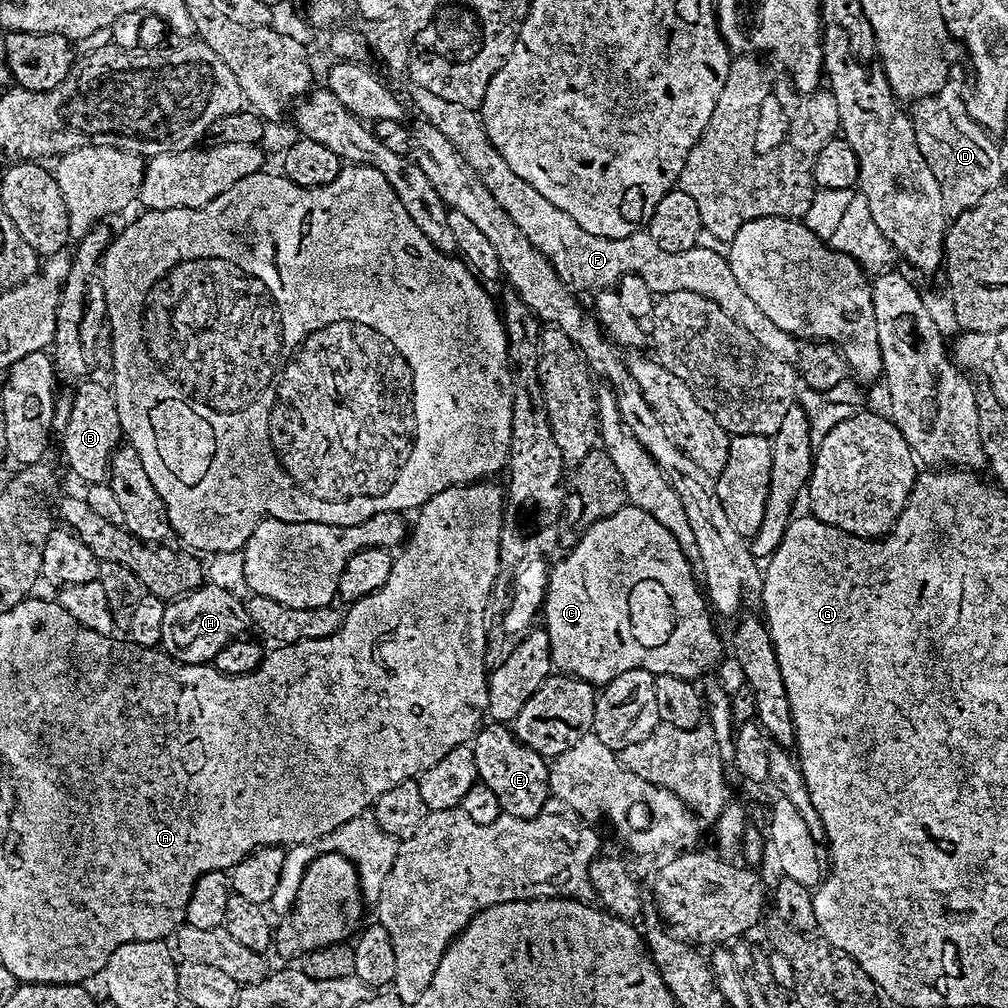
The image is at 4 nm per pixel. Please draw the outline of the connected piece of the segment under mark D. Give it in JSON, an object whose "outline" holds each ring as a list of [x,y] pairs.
{"outline":[[[945,86],[932,96],[915,101],[910,115],[914,126],[914,138],[926,166],[938,178],[944,203],[953,213],[972,208],[982,194],[986,194],[1005,179],[1004,164],[1000,161],[1000,148],[993,137],[967,113],[965,97],[959,96],[952,86]]]}

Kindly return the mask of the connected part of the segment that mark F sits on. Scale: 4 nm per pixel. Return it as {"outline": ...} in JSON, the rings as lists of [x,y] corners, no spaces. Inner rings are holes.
{"outline":[[[412,84],[412,100],[421,113],[423,119],[429,120],[454,146],[458,146],[458,154],[474,166],[478,178],[486,182],[486,190],[498,198],[498,206],[514,218],[514,226],[534,242],[534,246],[554,266],[554,270],[560,275],[560,279],[573,289],[592,288],[591,290],[611,289],[616,286],[624,275],[638,275],[646,280],[650,290],[655,294],[677,292],[686,290],[690,294],[702,294],[702,298],[710,298],[738,326],[750,330],[751,336],[758,338],[770,354],[778,354],[778,358],[796,362],[799,358],[801,345],[797,337],[790,335],[782,326],[776,325],[755,302],[750,299],[750,294],[742,290],[738,278],[734,278],[734,270],[730,270],[730,262],[727,256],[714,254],[714,250],[706,250],[702,247],[694,247],[690,250],[675,252],[674,250],[662,250],[654,238],[650,238],[647,230],[641,230],[630,234],[626,238],[606,238],[598,234],[590,234],[590,230],[582,230],[566,210],[558,210],[550,198],[542,198],[526,178],[518,178],[514,170],[510,170],[506,158],[498,152],[494,142],[490,140],[490,134],[486,134],[484,120],[479,111],[470,106],[461,106],[459,102],[450,102],[447,98],[438,98],[431,90]]]}

